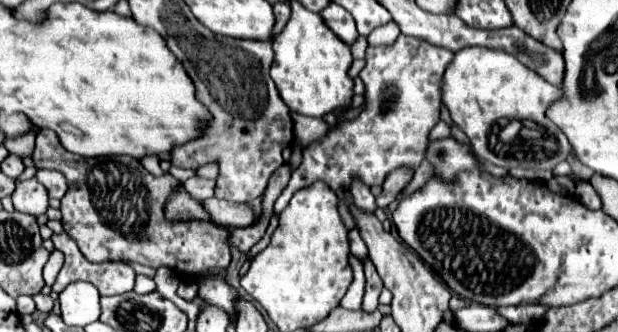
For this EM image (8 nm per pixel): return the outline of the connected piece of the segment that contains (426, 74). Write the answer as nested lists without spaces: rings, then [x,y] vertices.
[[[403,34],[391,46],[369,46],[365,56],[367,64],[359,74],[365,82],[365,112],[355,120],[341,120],[323,140],[303,150],[303,162],[293,170],[289,184],[277,198],[275,212],[279,214],[297,190],[313,182],[325,182],[337,194],[343,224],[353,228],[355,220],[347,204],[347,192],[353,180],[367,186],[383,184],[393,170],[415,170],[423,162],[425,140],[439,120],[443,74],[453,57],[454,53],[445,48]]]

